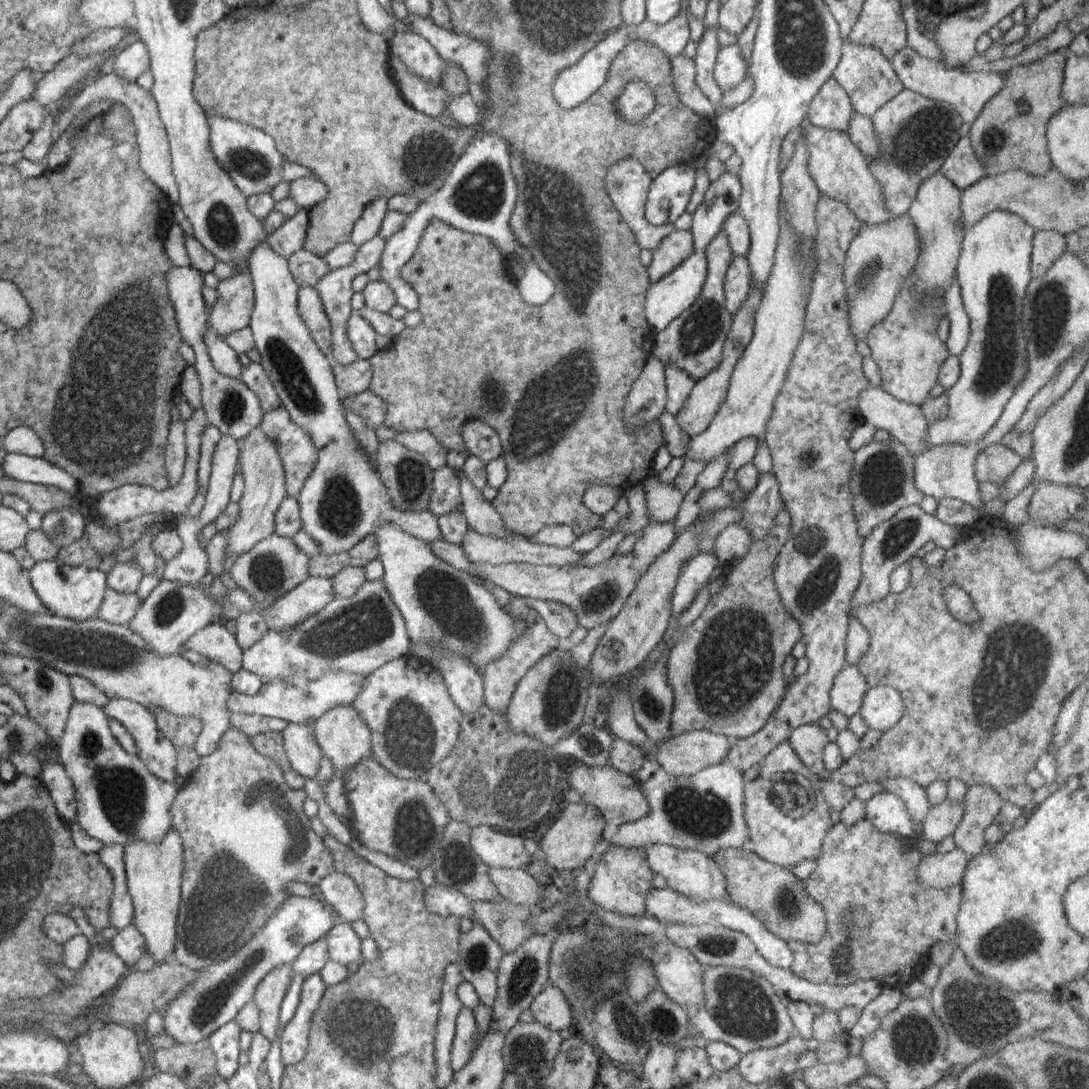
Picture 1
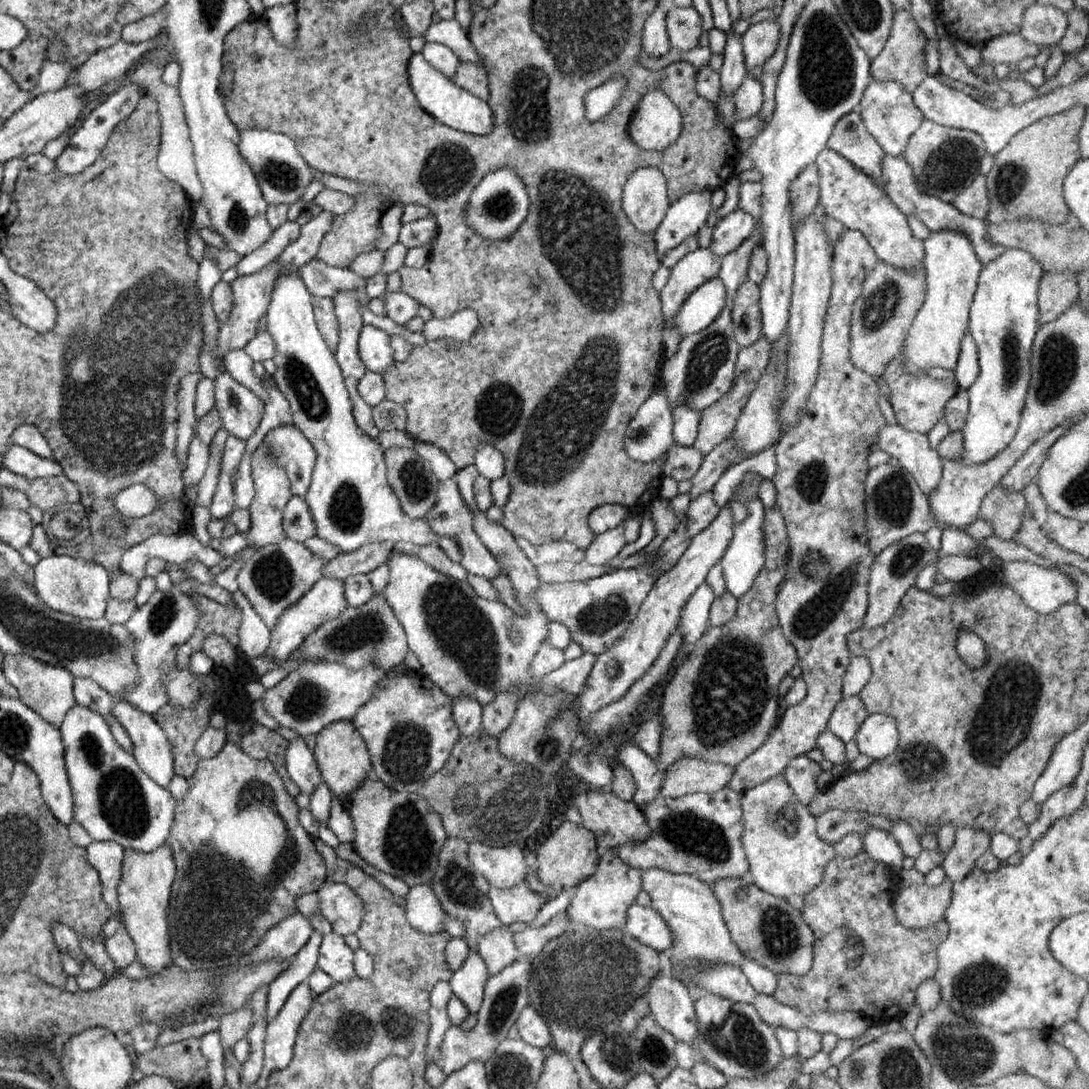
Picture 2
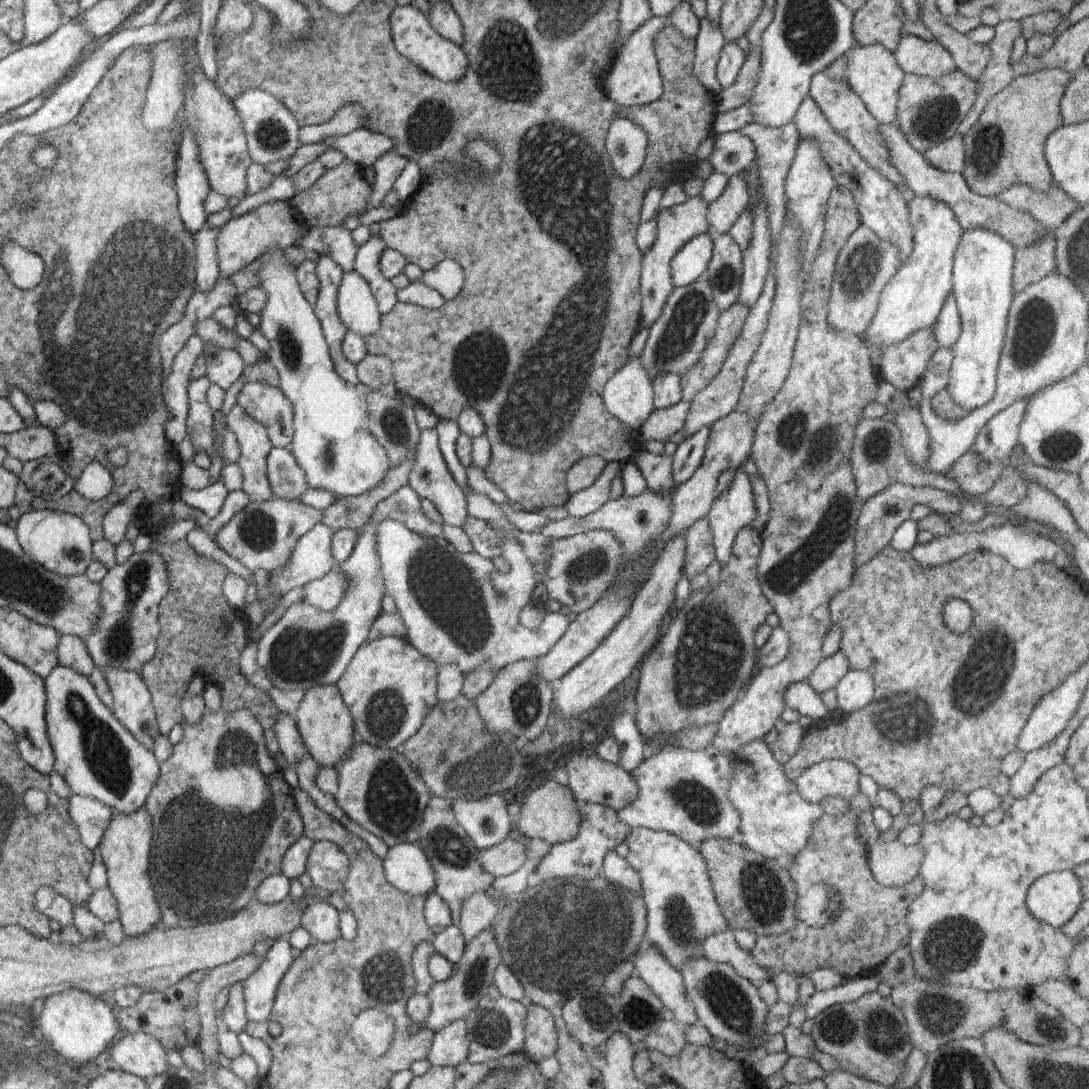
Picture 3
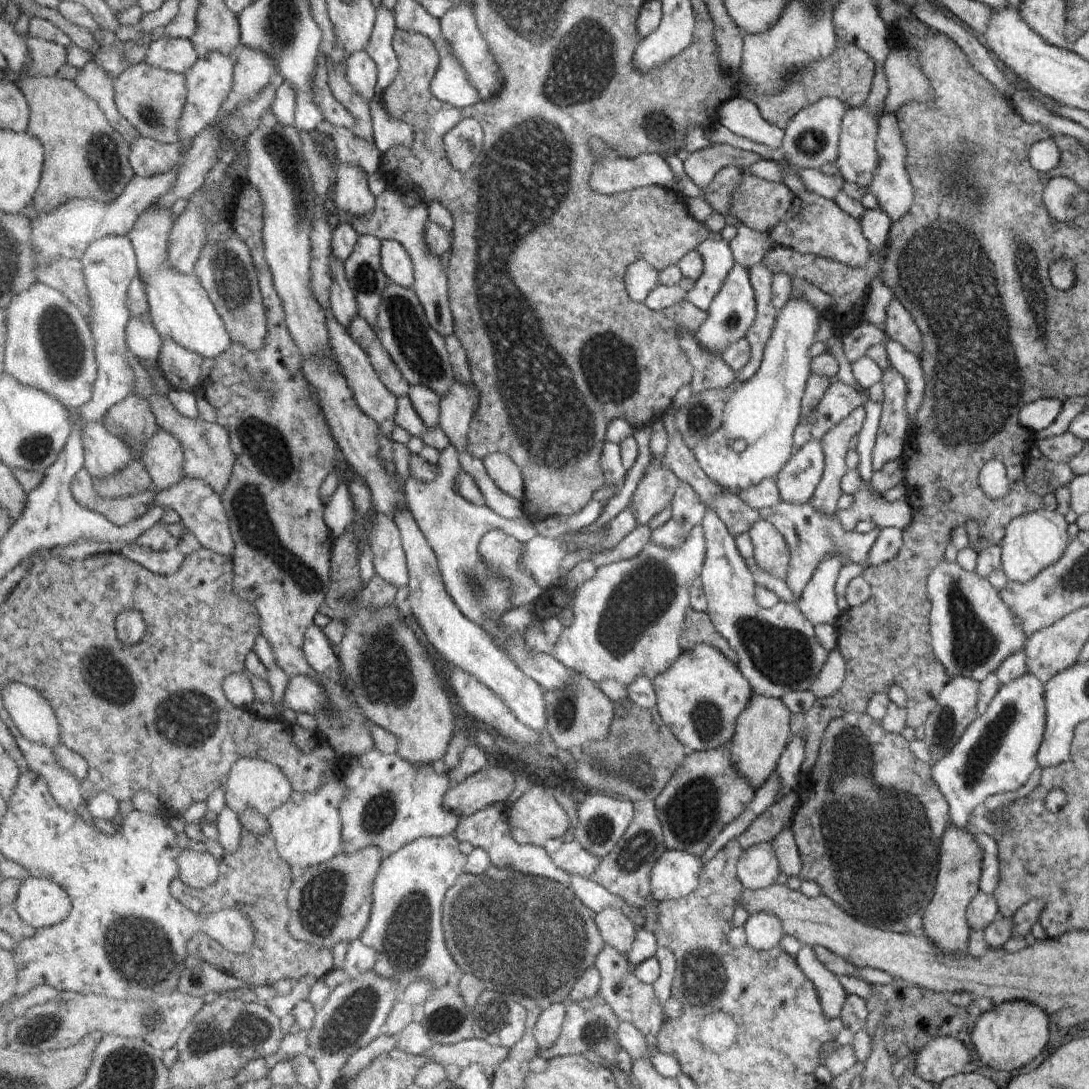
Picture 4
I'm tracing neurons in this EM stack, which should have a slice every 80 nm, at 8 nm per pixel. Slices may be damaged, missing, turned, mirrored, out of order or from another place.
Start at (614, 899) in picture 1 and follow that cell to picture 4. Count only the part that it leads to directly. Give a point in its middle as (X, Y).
(488, 829)

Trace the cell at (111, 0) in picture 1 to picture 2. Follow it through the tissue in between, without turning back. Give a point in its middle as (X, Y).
(143, 0)

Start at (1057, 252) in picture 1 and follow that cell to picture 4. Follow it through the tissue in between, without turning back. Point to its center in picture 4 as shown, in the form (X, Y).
(67, 276)

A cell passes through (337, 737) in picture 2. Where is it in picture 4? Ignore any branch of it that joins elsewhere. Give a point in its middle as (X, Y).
(761, 732)

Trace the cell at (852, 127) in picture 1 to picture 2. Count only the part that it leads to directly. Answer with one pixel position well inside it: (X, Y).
(899, 181)

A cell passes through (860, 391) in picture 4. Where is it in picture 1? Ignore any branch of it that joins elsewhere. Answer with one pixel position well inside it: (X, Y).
(297, 450)

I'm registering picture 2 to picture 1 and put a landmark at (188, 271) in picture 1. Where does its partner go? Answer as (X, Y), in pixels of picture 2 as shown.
(205, 271)

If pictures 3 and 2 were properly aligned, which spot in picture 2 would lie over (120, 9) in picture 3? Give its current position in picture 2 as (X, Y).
(136, 56)

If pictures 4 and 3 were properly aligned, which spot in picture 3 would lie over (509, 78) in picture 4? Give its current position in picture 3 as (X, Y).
(579, 78)

